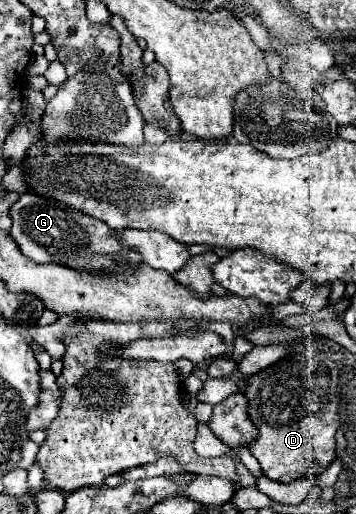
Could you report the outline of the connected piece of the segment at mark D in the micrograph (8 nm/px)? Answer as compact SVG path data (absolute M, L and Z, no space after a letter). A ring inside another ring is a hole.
M291 355L267 369L243 379L249 401L249 419L259 435L249 443L263 475L271 481L291 483L301 477L321 475L335 455L335 431L339 419L339 369L327 355Z

